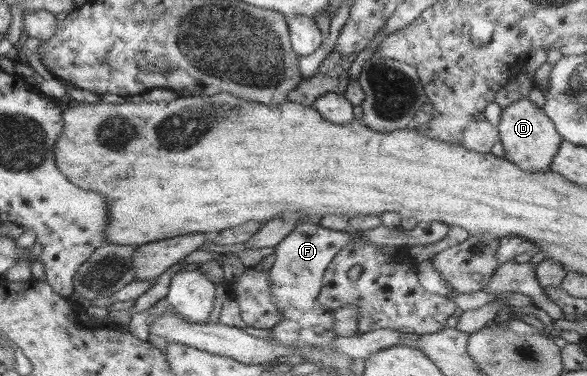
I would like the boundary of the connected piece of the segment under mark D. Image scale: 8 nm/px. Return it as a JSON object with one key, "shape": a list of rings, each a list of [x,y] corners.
{"shape":[[[528,97],[519,98],[502,107],[503,113],[497,130],[499,131],[499,141],[506,150],[505,158],[528,173],[547,172],[563,142],[554,123],[546,116],[544,109],[534,104]]]}

